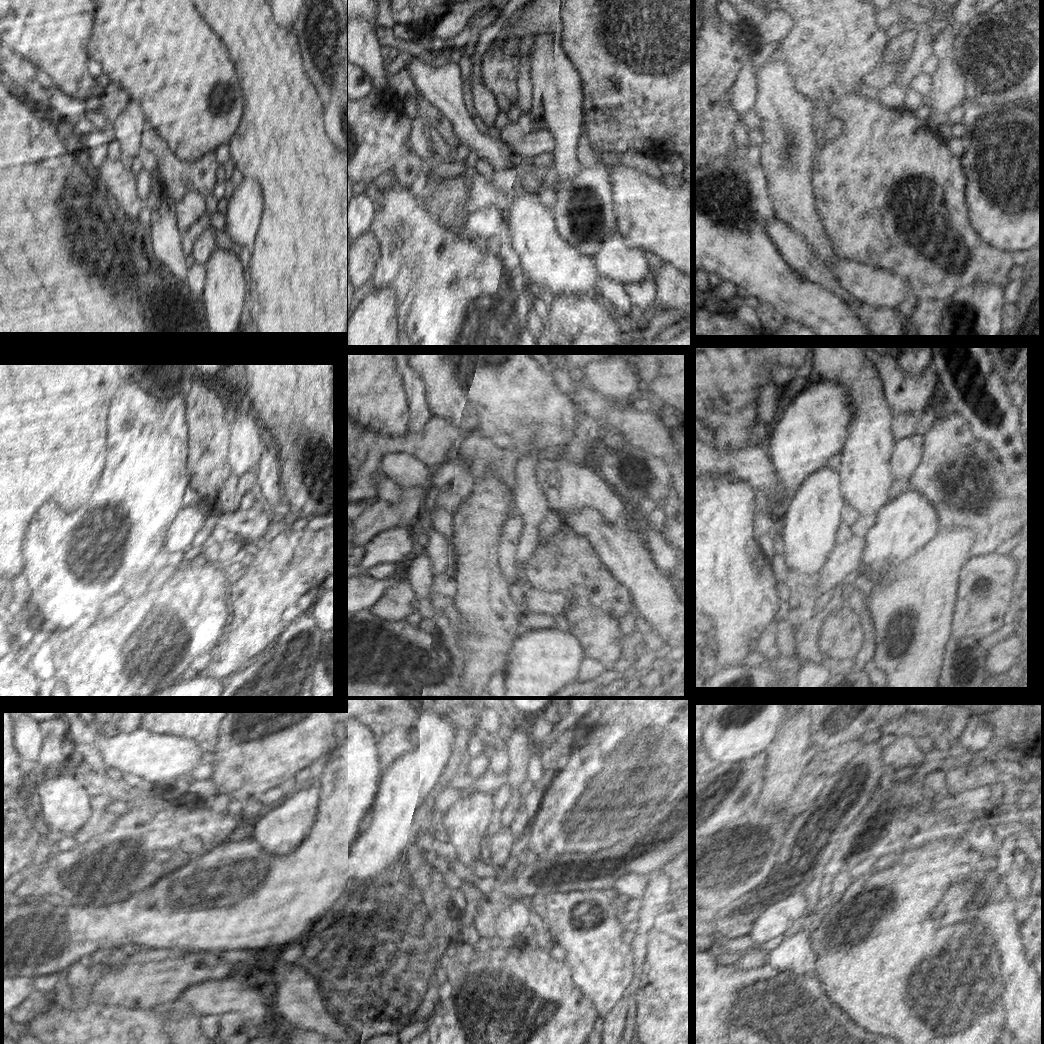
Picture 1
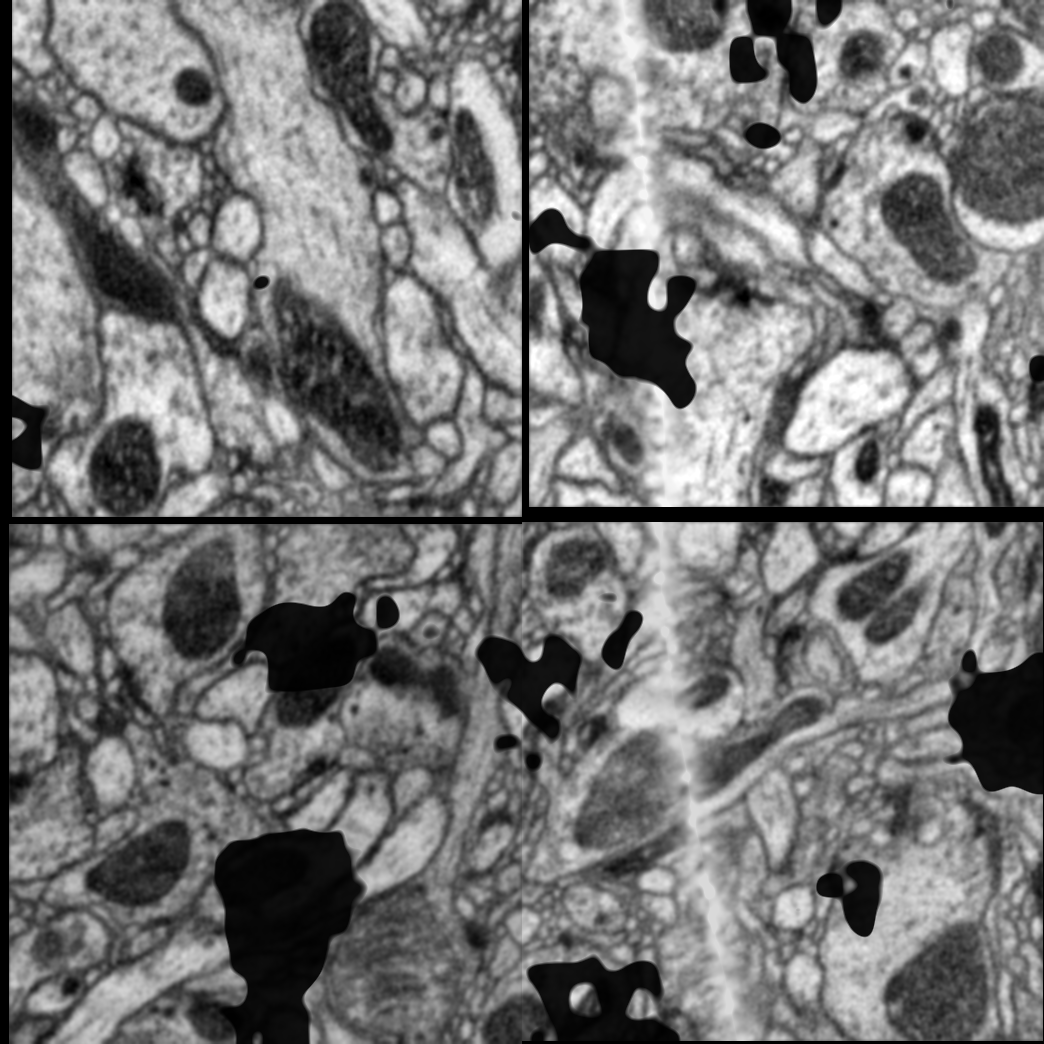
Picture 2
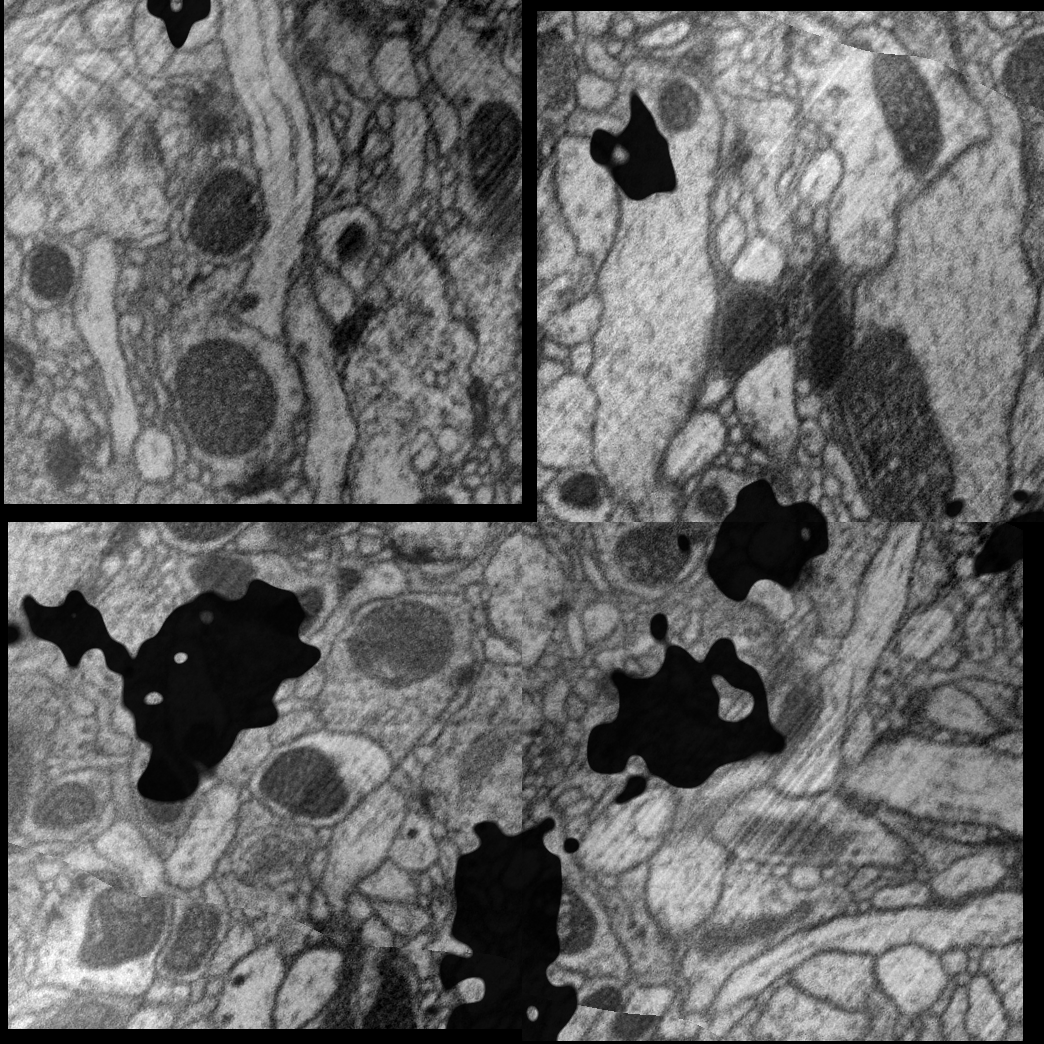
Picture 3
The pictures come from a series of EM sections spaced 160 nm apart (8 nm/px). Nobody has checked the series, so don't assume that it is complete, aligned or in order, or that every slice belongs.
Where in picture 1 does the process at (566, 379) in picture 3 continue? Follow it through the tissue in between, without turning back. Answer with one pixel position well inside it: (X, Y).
(368, 137)

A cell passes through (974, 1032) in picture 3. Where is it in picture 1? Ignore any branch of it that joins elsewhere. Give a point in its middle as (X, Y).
(29, 739)

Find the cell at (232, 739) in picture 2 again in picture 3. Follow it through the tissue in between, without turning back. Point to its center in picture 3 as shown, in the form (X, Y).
(913, 977)

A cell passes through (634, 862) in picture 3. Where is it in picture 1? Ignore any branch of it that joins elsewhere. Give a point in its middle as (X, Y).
(406, 797)

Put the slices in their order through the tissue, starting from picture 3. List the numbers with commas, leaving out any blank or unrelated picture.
3, 1, 2

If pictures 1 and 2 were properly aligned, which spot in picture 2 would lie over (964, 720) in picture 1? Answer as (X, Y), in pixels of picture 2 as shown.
(935, 723)

